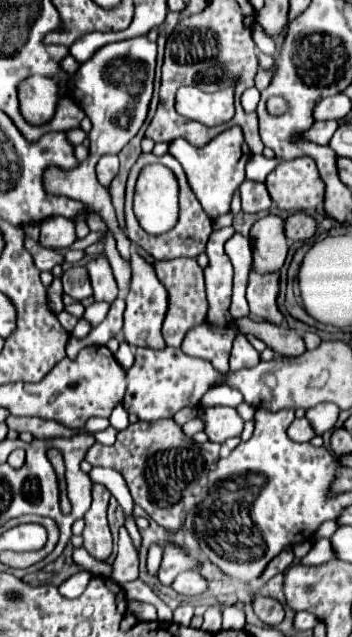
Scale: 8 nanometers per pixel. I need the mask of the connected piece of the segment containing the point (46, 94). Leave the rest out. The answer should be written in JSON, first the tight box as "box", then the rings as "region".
{"box":[19,75,55,125],"region":[[[33,75],[19,83],[19,111],[31,125],[45,125],[55,115],[55,77]]]}

